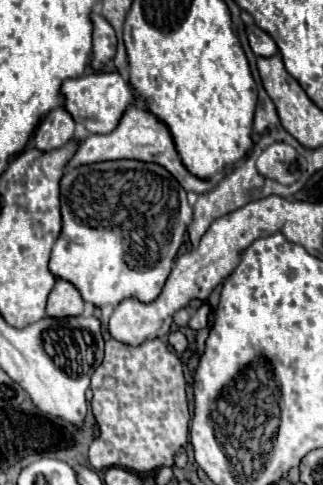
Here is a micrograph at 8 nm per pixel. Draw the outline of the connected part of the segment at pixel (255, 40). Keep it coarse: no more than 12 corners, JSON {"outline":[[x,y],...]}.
{"outline":[[248,25],[250,47],[258,57],[278,55],[278,45],[258,25]]}

